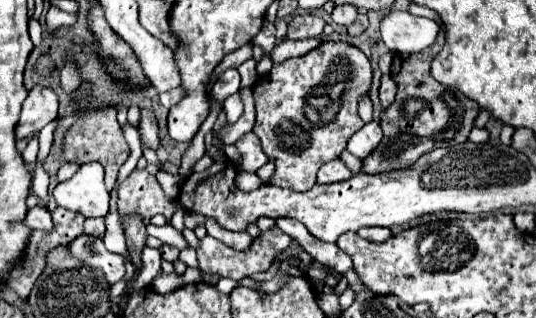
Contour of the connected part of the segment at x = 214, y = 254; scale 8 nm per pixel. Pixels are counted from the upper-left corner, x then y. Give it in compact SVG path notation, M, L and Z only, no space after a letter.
M277 226L269 228L265 232L261 232L257 238L253 238L251 246L247 250L235 250L227 244L223 244L217 238L205 236L199 240L197 246L197 260L199 260L199 270L205 274L217 274L217 276L225 276L225 278L233 278L233 280L241 280L243 276L251 276L255 272L265 272L269 268L269 264L273 262L273 258L281 252L285 252L289 248L289 240L291 236L287 236L285 232L281 232Z

